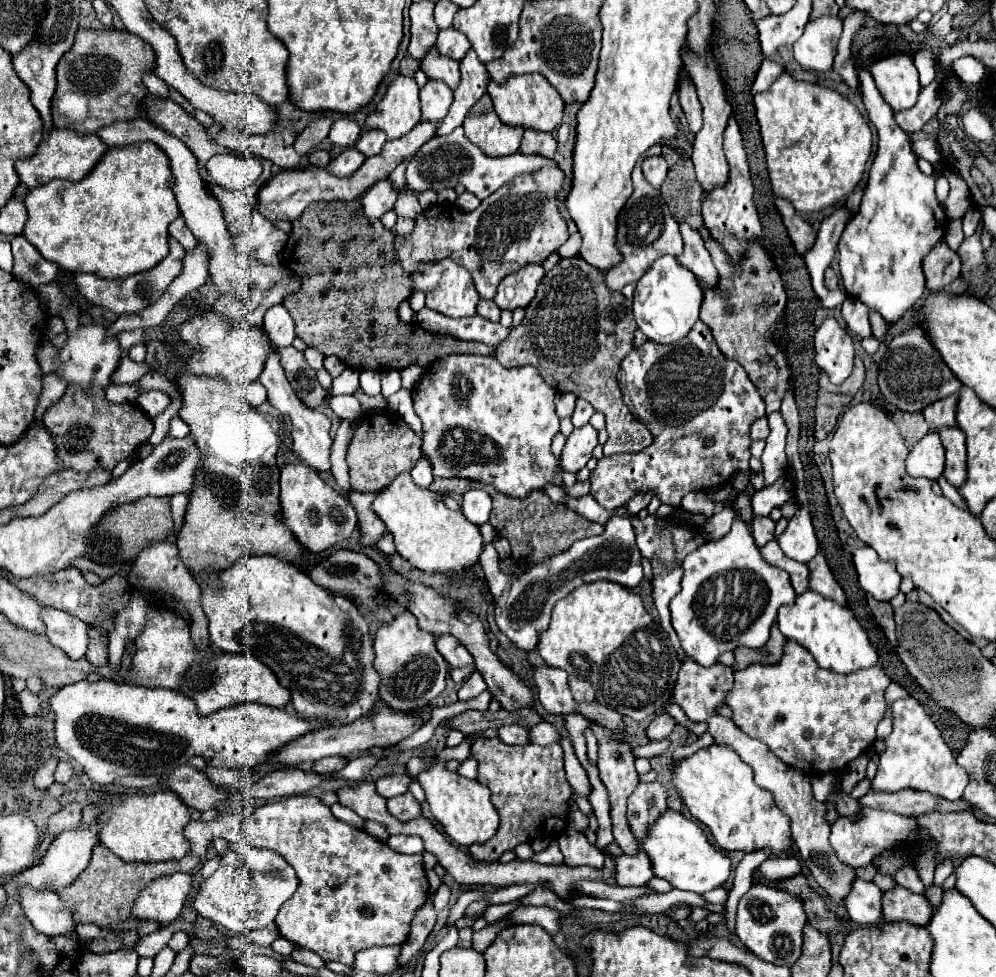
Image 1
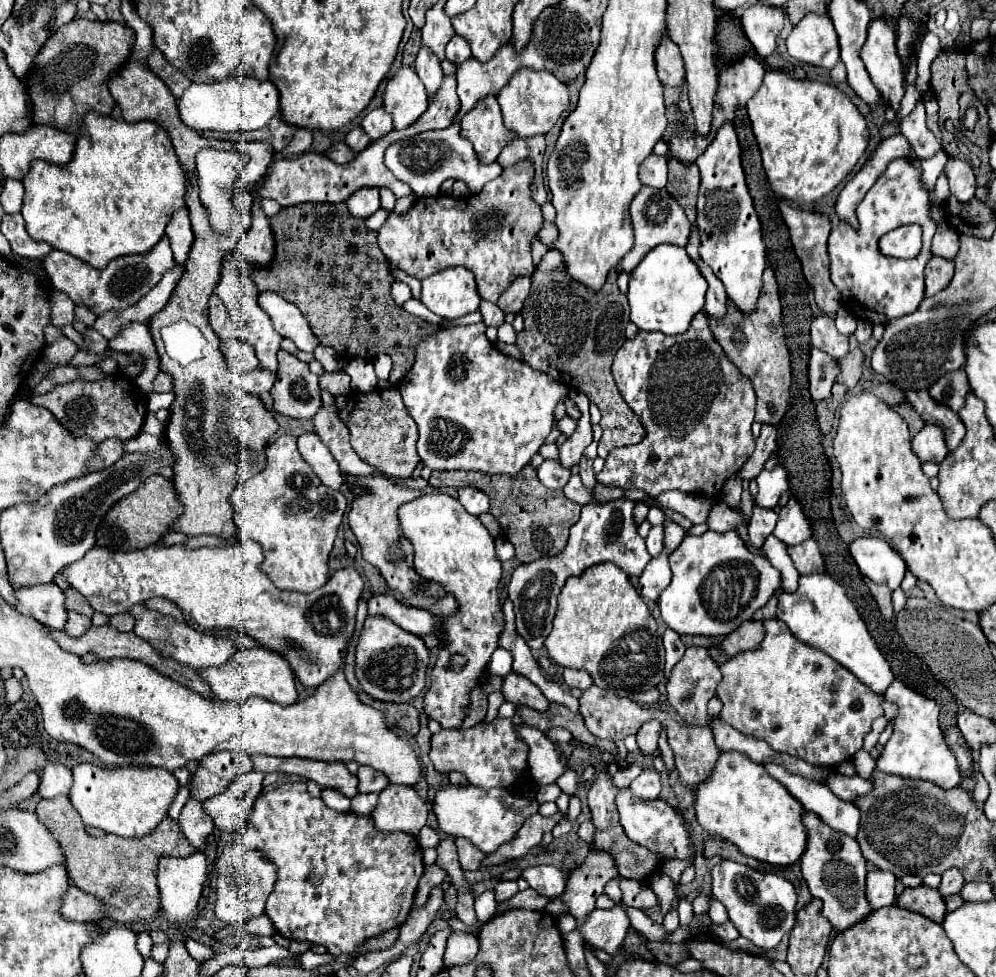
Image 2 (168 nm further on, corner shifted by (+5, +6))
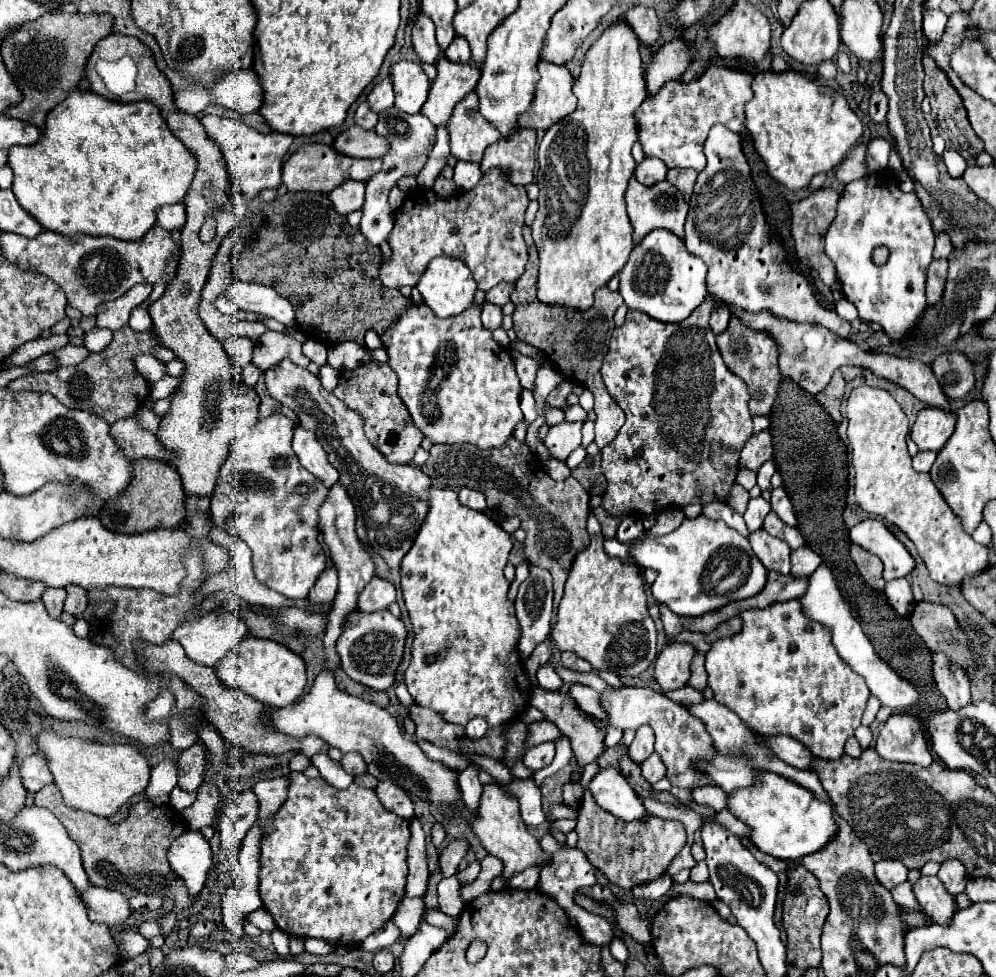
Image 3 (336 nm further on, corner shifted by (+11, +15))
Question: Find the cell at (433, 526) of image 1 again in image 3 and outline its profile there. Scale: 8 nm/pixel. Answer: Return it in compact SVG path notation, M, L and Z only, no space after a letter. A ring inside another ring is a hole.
M429 489L429 513L415 537L411 551L401 563L401 589L405 607L409 611L415 643L413 659L405 671L405 685L417 705L437 711L445 721L467 725L473 717L487 719L489 727L497 727L517 719L529 705L529 681L519 663L517 639L519 623L515 619L513 603L505 601L509 583L503 577L507 555L513 547L507 535L495 521L483 513L459 503L451 489ZM427 655L439 655L437 663L427 663Z

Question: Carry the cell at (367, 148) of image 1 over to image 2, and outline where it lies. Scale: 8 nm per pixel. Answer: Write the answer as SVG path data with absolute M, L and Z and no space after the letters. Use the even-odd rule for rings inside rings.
M381 106L381 108L371 110L371 112L363 118L361 126L363 126L363 130L369 134L371 140L377 140L377 138L381 138L381 136L385 136L385 134L389 134L389 132L393 130L393 118L391 118L391 114Z

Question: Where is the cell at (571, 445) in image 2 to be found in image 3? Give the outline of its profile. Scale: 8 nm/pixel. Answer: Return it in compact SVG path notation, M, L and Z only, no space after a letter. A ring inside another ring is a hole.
M559 423L553 425L545 437L545 445L551 451L551 455L559 461L565 461L569 453L573 453L581 445L581 427L583 423Z

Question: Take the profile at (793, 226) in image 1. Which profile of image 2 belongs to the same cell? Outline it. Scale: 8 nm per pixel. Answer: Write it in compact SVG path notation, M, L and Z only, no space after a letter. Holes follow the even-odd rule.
M785 202L779 204L779 210L781 210L781 214L783 214L785 222L787 222L795 254L797 254L797 258L803 264L803 274L805 274L807 282L813 286L813 290L815 290L815 302L817 302L817 306L825 314L837 312L843 306L843 300L839 298L839 290L829 280L829 258L827 258L827 236L831 232L831 220L829 220L829 216L819 214L819 212L799 210L799 208L793 208L793 206L785 204Z

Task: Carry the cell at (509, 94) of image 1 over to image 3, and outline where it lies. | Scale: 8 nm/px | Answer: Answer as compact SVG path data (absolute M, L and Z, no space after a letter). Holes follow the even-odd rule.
M549 61L537 63L539 81L533 97L533 105L527 113L521 113L519 127L531 129L549 129L559 119L573 113L577 107L577 99L571 93L573 77L567 67L553 65Z

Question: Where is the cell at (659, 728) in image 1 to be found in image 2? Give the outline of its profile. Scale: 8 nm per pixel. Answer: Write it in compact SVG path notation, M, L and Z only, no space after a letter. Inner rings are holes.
M645 722L643 728L639 728L639 732L637 732L637 744L639 744L639 750L645 756L655 754L657 742L659 742L659 734L661 734L659 722Z

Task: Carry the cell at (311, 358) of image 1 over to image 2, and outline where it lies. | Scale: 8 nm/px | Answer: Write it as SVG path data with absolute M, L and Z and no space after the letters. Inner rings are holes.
M261 292L257 296L257 304L261 306L263 312L269 314L269 318L273 322L273 328L281 336L291 338L299 350L311 352L319 344L319 340L311 332L311 328L309 328L307 320L303 318L303 314L291 302L283 300L279 294Z

